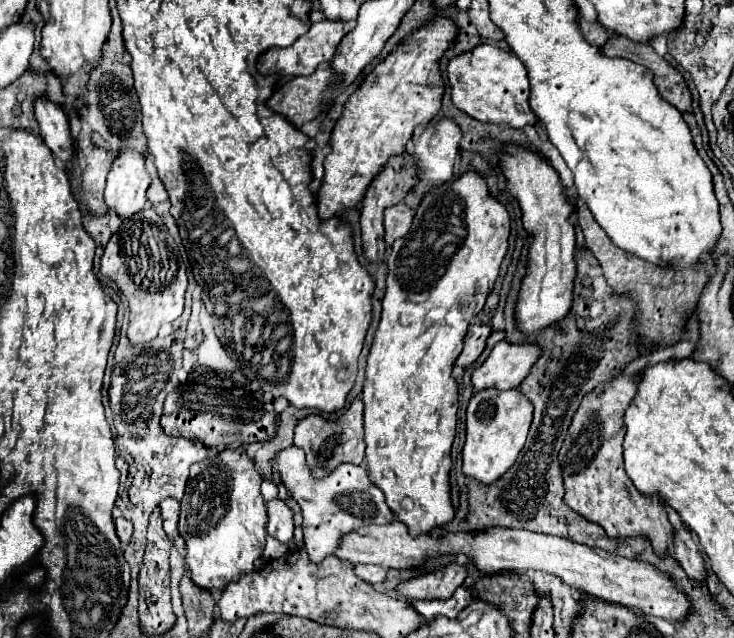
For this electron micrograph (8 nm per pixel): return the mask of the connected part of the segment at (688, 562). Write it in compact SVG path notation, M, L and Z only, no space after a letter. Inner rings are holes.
M676 530L672 554L680 562L684 572L690 576L690 580L698 580L698 584L702 584L702 588L704 588L706 578L708 578L706 564L704 564L704 558L702 558L698 546L692 542L688 530Z

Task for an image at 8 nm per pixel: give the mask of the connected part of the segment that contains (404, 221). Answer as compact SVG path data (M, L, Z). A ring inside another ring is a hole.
M396 204L384 212L384 228L386 228L386 246L392 246L394 240L406 236L410 230L414 212L406 204Z

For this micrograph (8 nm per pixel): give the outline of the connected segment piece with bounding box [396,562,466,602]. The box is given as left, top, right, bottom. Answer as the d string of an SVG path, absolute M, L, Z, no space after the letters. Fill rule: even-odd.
M456 562L448 564L448 568L444 570L436 570L434 574L426 574L426 576L418 576L414 580L402 582L398 584L396 592L406 600L448 600L452 598L454 590L462 586L466 578L466 570L462 566L458 566Z

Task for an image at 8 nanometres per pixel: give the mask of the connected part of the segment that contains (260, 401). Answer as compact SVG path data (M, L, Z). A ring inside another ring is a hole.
M198 368L188 376L188 382L170 392L164 402L162 428L172 436L186 436L210 448L224 450L228 446L248 446L252 442L270 442L280 426L272 402L264 402L262 390L252 390L250 380L242 372L218 372ZM238 432L238 442L236 442Z

